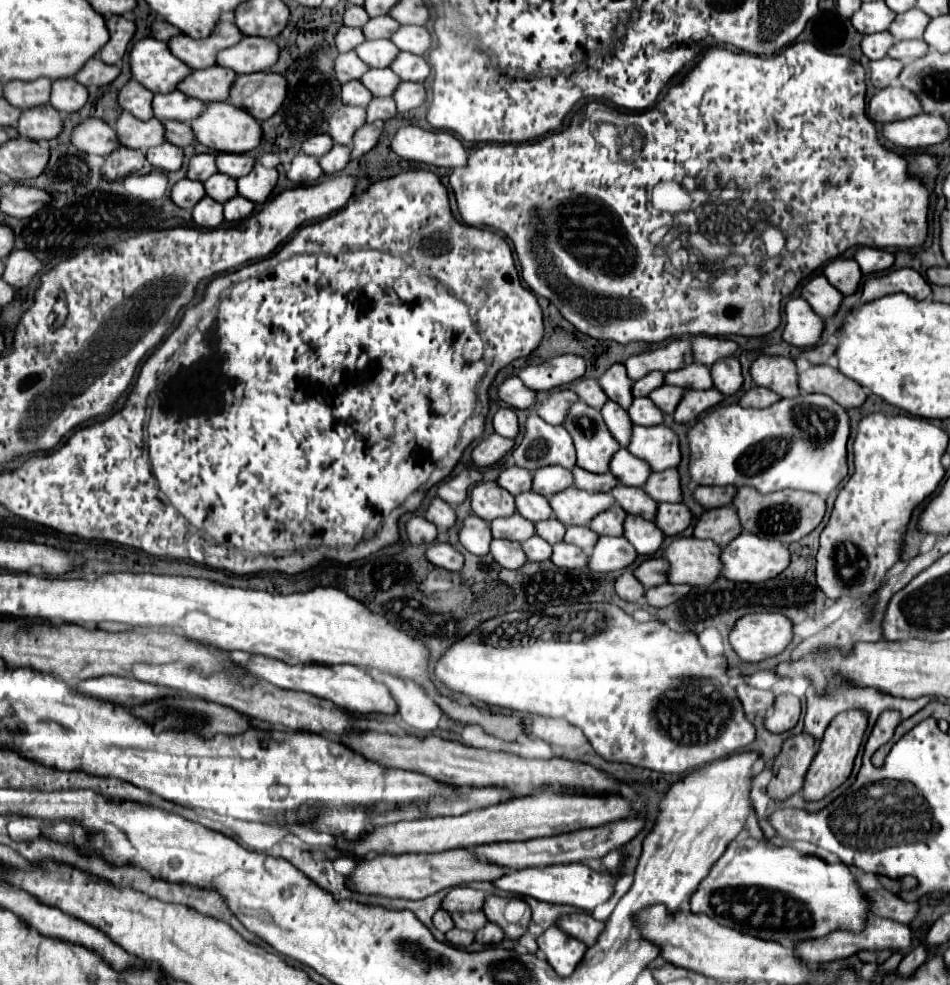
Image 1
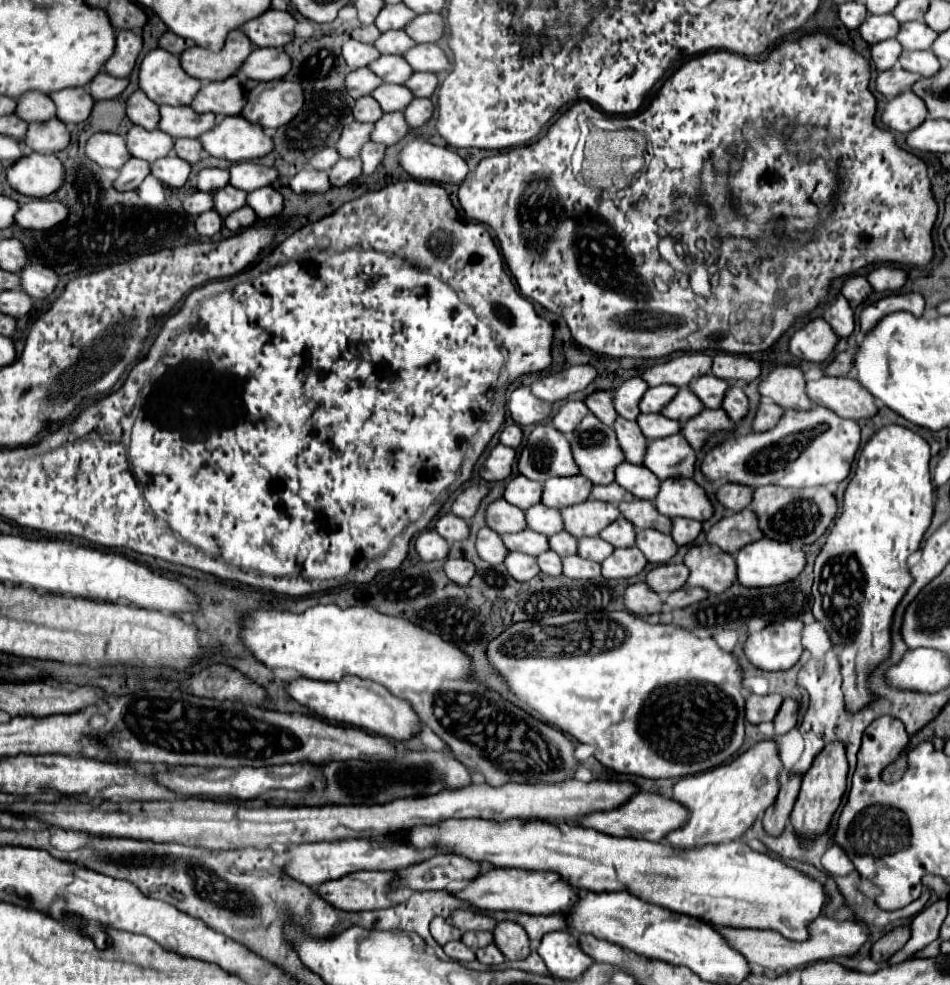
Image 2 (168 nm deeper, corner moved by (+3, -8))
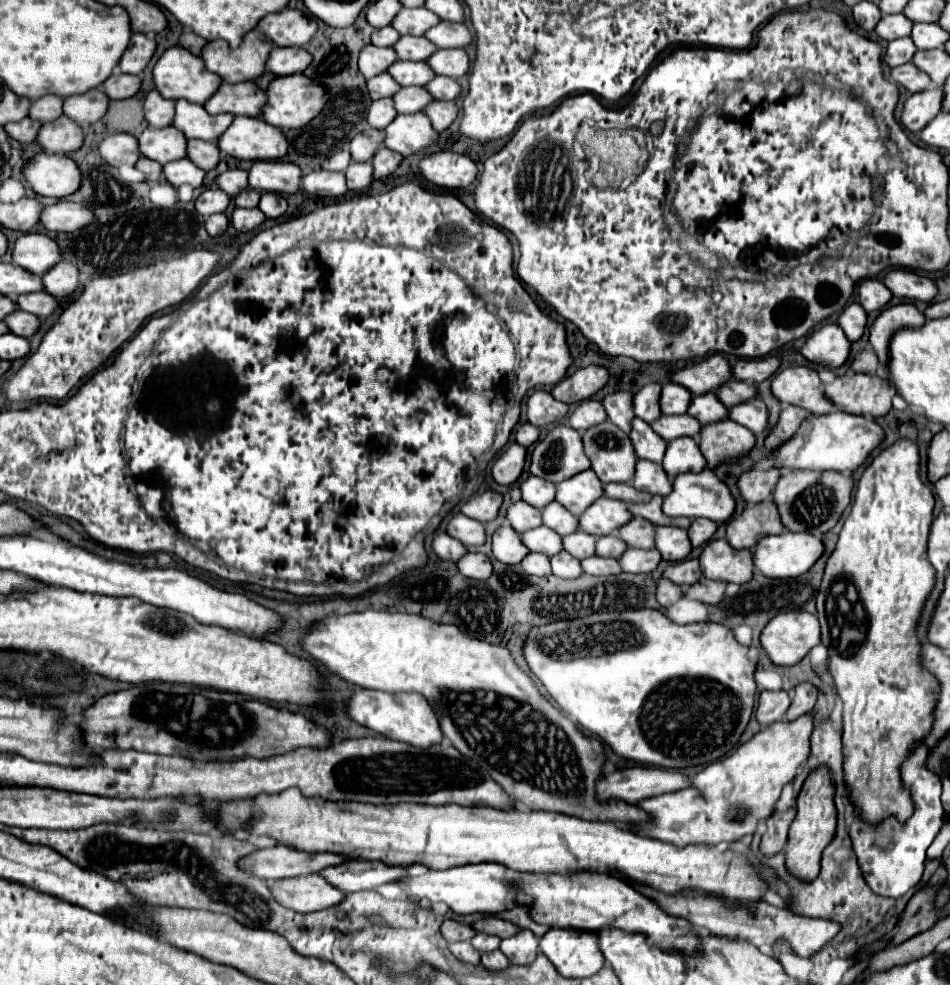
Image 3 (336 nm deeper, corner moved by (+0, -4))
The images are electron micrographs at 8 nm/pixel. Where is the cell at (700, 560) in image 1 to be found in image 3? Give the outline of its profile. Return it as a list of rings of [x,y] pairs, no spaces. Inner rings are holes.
[[[711,540],[705,544],[699,564],[703,576],[719,582],[745,584],[753,576],[753,556],[749,550],[735,550],[727,540]]]

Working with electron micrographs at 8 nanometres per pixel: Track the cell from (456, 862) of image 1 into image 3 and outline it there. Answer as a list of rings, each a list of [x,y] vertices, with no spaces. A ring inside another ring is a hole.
[[[321,874],[277,880],[271,886],[271,892],[279,904],[295,912],[317,912],[345,900],[345,894],[331,886]]]

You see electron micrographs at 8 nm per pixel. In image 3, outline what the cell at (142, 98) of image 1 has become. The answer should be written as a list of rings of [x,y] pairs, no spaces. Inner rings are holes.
[[[151,90],[147,94],[143,108],[145,108],[145,120],[149,122],[149,126],[163,128],[163,126],[169,126],[173,122],[175,102],[161,98],[161,94],[157,90]]]

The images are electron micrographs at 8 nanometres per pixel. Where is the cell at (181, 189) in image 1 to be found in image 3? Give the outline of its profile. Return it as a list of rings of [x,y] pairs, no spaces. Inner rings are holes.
[[[209,188],[205,192],[199,194],[199,198],[195,200],[195,208],[199,214],[203,216],[209,216],[209,214],[215,214],[215,212],[225,212],[225,208],[229,206],[229,196],[219,190],[219,188]]]

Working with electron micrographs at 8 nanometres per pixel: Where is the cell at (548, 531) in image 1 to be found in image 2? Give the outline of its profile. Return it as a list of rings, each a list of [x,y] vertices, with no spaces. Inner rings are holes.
[[[558,532],[550,538],[550,548],[562,558],[572,556],[572,554],[578,554],[578,540],[568,532]]]

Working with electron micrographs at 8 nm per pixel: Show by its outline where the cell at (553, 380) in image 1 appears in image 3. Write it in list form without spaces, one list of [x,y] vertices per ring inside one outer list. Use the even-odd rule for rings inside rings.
[[[585,366],[575,370],[571,376],[563,378],[551,388],[551,394],[555,400],[565,404],[581,402],[589,396],[593,396],[597,390],[605,386],[609,380],[609,372],[603,366]]]

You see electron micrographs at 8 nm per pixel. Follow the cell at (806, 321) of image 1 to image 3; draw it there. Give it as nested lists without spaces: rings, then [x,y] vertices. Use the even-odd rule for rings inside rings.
[[[819,324],[805,340],[801,354],[821,366],[841,366],[849,356],[851,342],[837,324]]]

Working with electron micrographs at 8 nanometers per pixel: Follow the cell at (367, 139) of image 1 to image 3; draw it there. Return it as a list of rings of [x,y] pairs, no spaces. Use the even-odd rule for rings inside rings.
[[[381,146],[381,148],[379,148],[379,152],[375,152],[375,156],[373,156],[373,168],[375,168],[373,176],[375,176],[375,178],[389,176],[389,174],[399,166],[399,162],[401,162],[401,160],[403,160],[403,156],[401,156],[401,154],[391,152],[389,148]]]

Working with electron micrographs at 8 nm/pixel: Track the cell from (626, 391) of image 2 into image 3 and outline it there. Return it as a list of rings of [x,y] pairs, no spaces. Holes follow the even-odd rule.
[[[649,382],[641,390],[635,392],[633,396],[633,412],[637,418],[645,422],[653,422],[661,416],[659,410],[659,394],[661,394],[661,384],[659,382]]]

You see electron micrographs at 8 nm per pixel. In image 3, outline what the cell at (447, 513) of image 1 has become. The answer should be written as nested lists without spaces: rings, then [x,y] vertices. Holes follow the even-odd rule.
[[[455,514],[447,524],[447,534],[463,542],[465,546],[479,546],[485,542],[485,530],[479,520],[471,520],[465,514]]]

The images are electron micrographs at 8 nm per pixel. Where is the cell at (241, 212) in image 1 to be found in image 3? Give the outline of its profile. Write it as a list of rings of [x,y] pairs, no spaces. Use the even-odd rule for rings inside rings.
[[[235,208],[233,216],[231,216],[231,224],[239,232],[249,232],[249,230],[257,228],[263,220],[265,220],[265,216],[259,208]]]

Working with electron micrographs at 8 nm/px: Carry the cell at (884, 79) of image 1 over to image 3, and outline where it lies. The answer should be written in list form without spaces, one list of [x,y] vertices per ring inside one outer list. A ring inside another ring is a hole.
[[[907,62],[903,66],[897,66],[897,68],[891,68],[889,78],[909,92],[927,90],[929,84],[931,84],[931,78],[925,72],[921,72],[919,68],[915,68],[911,62]]]

